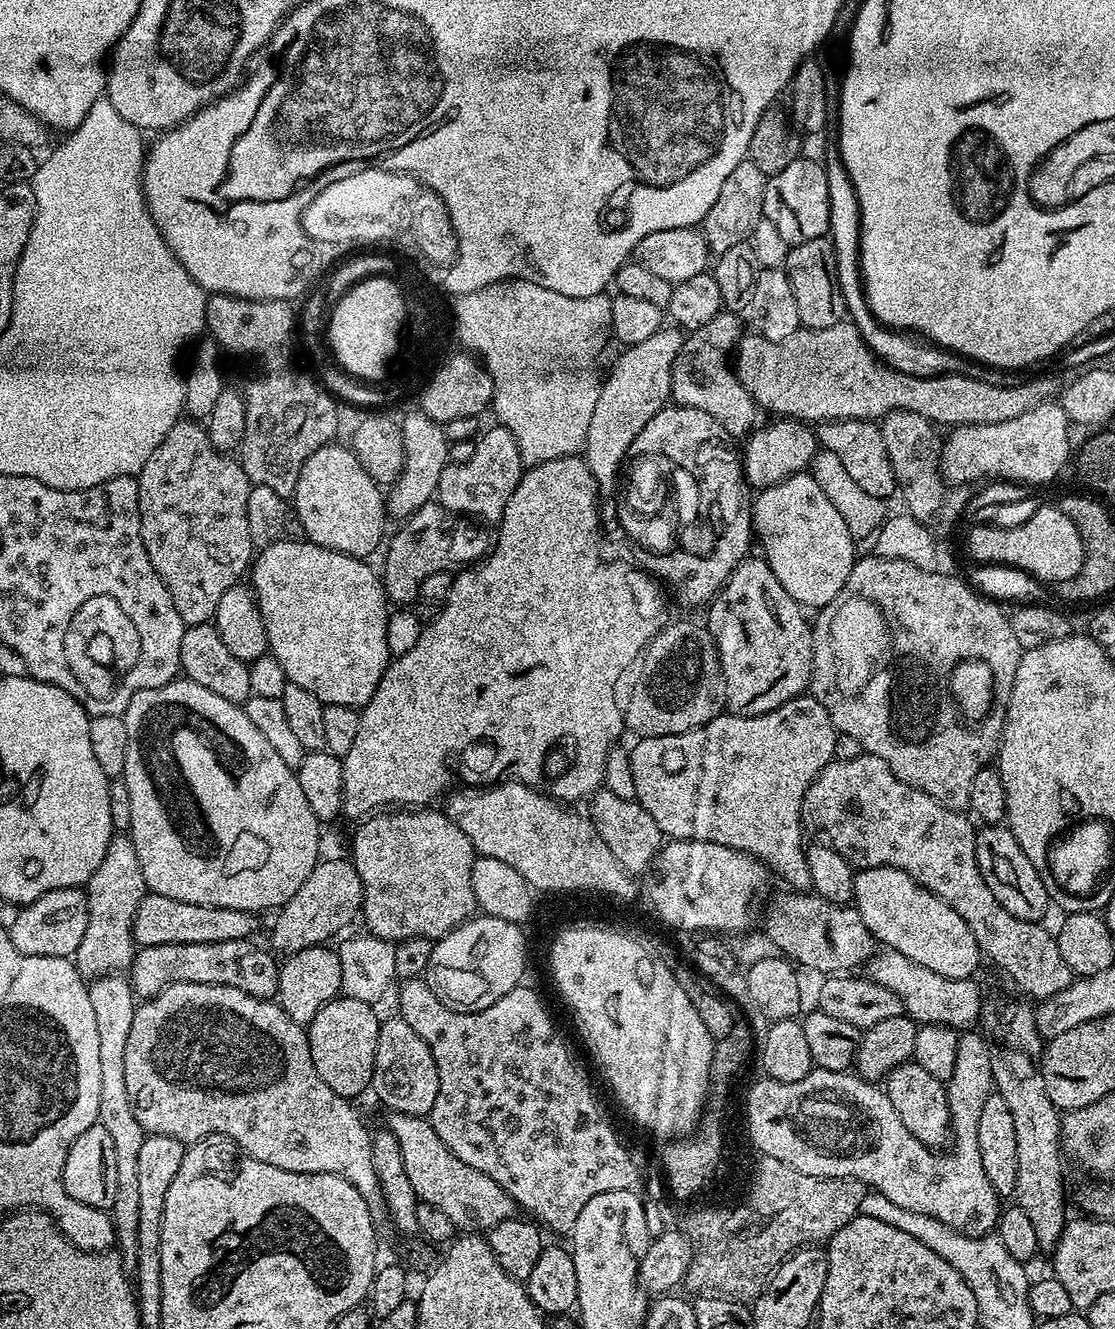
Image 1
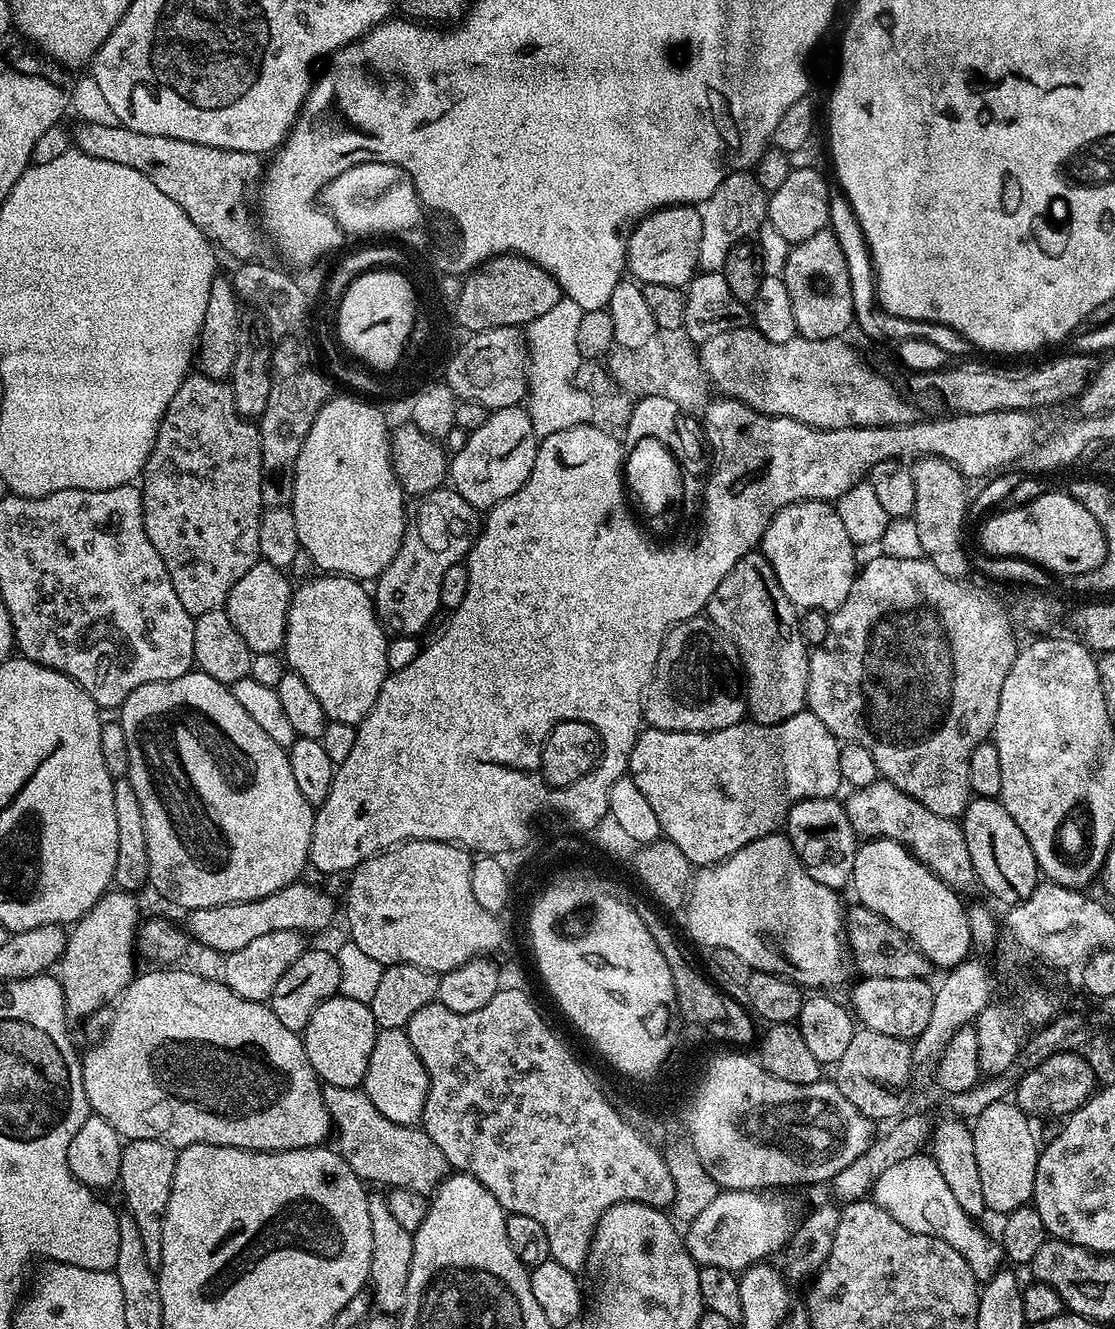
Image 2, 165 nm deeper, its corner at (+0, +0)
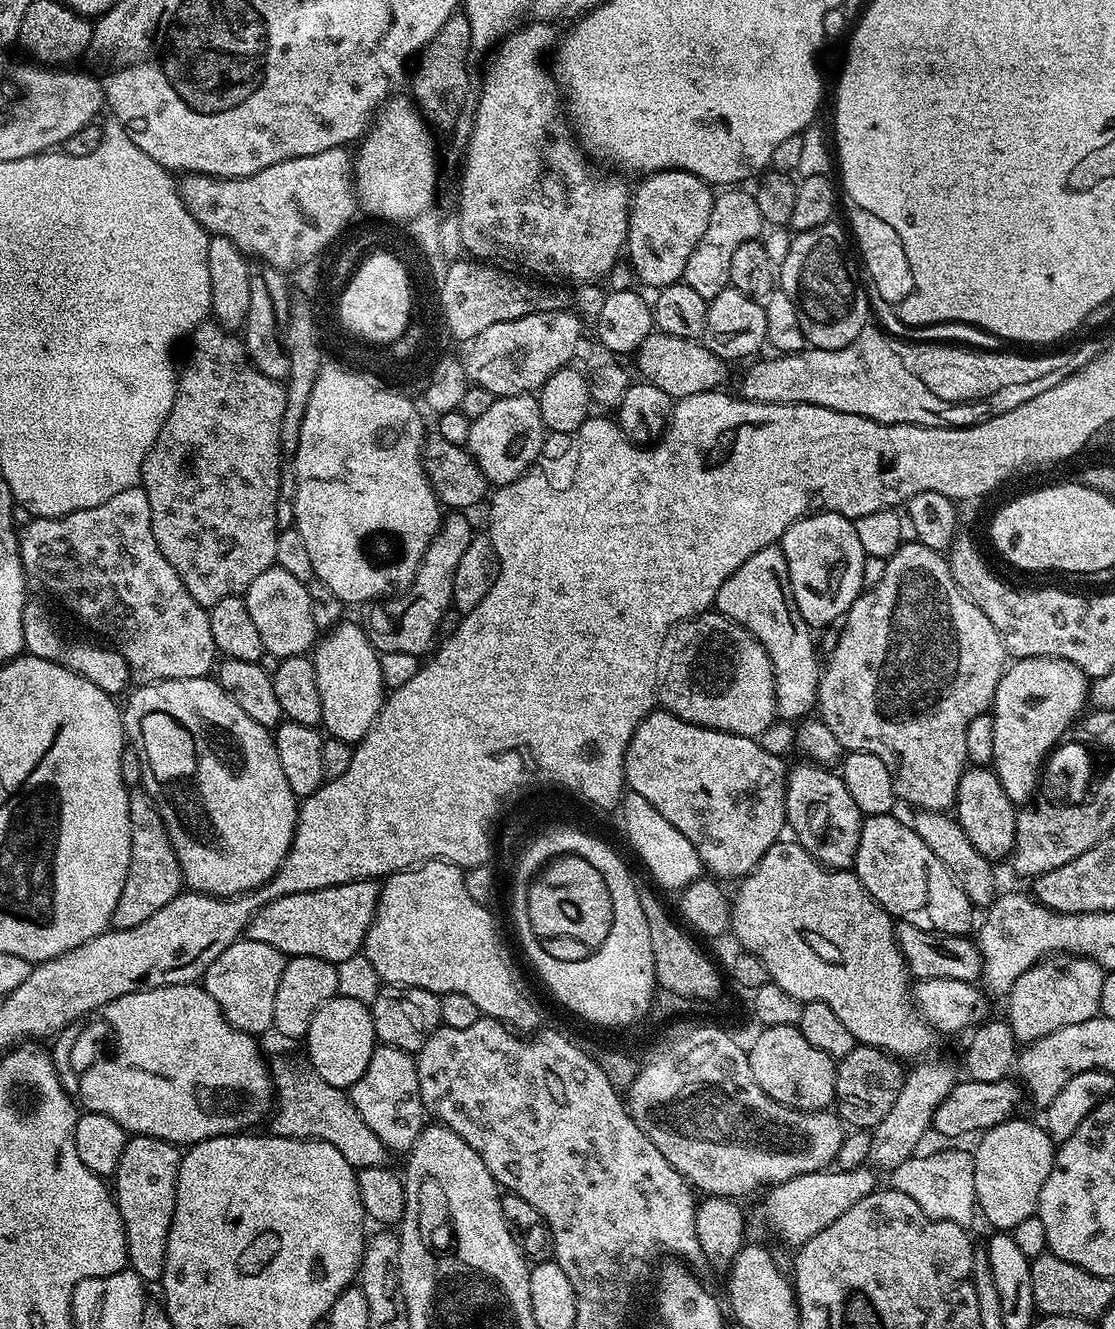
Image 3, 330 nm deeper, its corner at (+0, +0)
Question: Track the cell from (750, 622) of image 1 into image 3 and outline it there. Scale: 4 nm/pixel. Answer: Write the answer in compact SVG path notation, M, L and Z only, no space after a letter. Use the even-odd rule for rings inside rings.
M779 546L758 550L722 586L716 595L715 611L741 624L766 650L776 678L776 715L781 721L800 722L817 707L822 660L816 657L816 644L810 627L796 608L784 552Z

